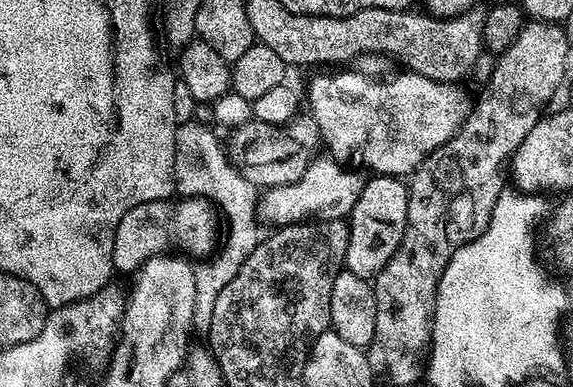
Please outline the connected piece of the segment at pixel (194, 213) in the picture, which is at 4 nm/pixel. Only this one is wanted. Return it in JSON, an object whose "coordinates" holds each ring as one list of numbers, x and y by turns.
{"coordinates":[[202,198,180,200,183,200,180,204,175,204,176,202,171,200,141,202,141,206,133,206,133,210,129,210,125,218,117,222,117,234,113,238,113,266,116,273,138,273,149,258,170,253,171,244,179,241,183,247,191,250,192,257,199,256,198,258,206,257,216,247,216,209]]}

